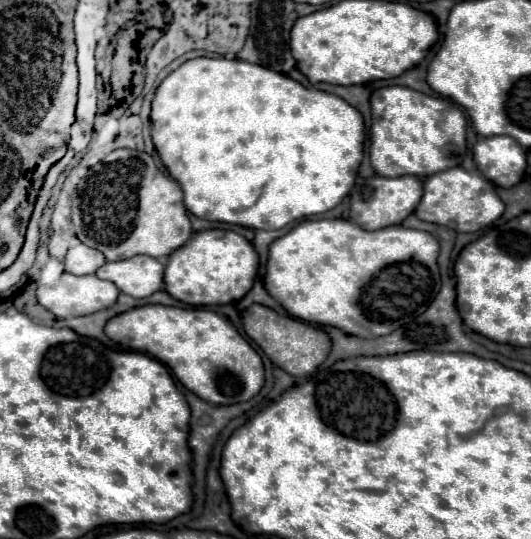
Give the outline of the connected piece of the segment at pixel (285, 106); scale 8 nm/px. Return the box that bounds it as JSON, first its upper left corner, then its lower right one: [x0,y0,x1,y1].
[151,57,363,229]

